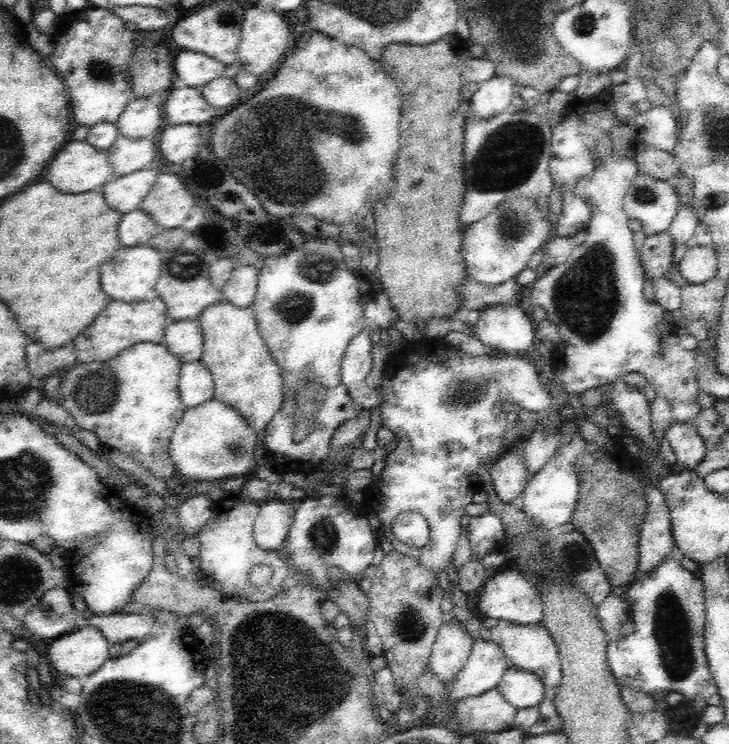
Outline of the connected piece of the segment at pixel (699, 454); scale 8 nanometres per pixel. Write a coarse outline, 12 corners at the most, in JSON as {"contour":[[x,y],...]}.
{"contour":[[696,425],[666,429],[677,464],[695,469],[708,451]]}

